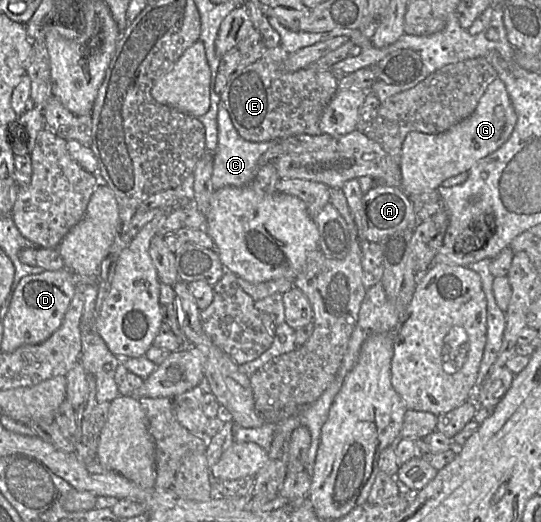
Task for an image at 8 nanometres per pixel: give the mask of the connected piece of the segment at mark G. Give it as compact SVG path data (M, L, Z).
M497 78L489 84L468 118L442 133L411 132L406 136L400 161L402 189L407 194L436 191L443 181L469 171L477 161L500 148L510 137L516 122L517 115L505 84Z

